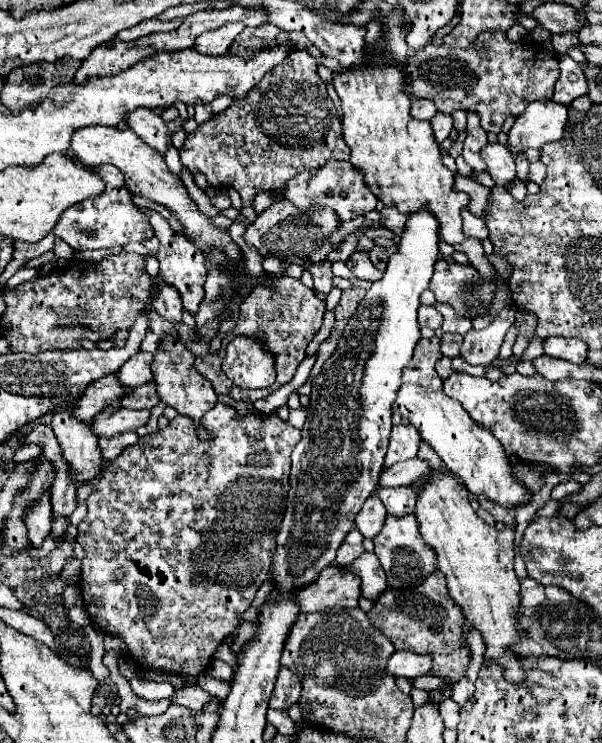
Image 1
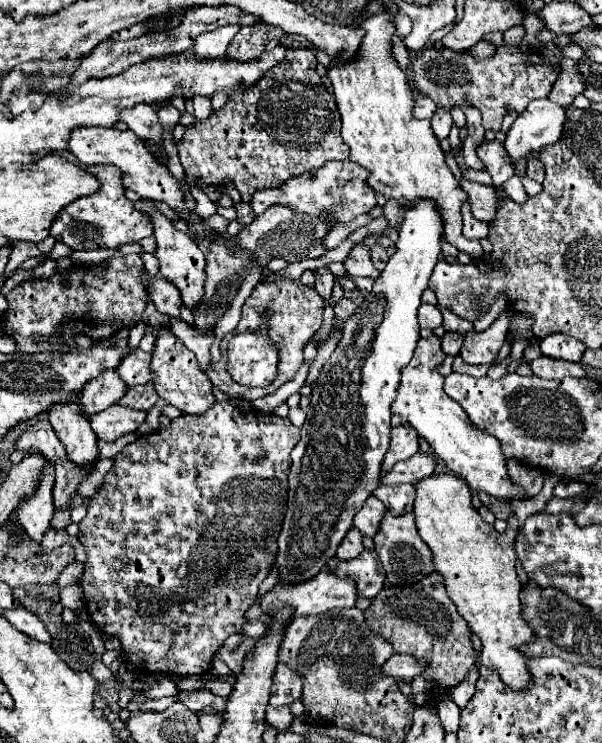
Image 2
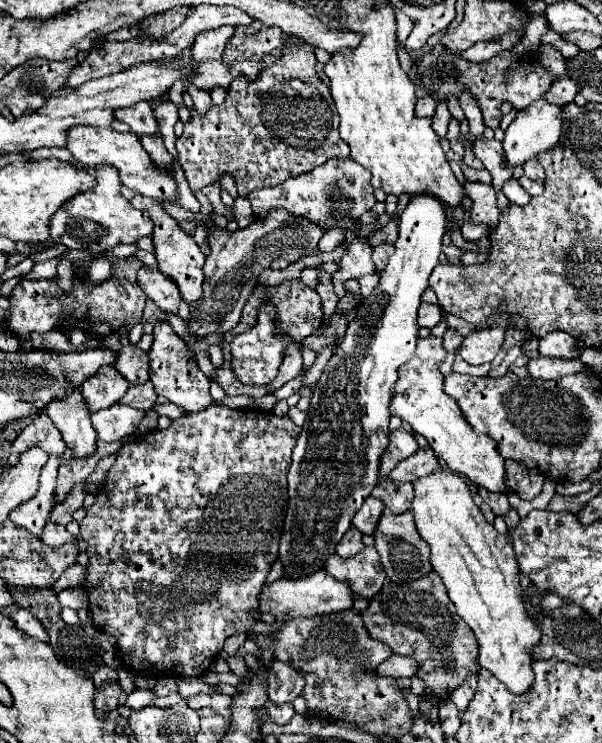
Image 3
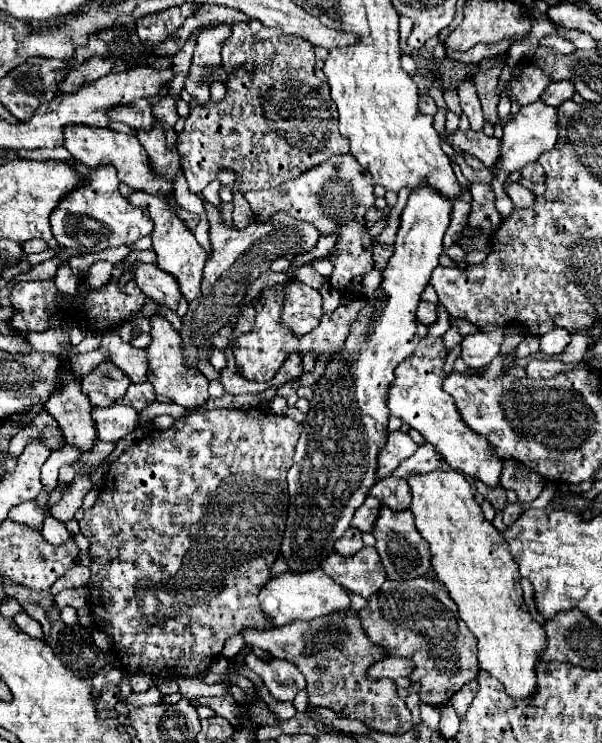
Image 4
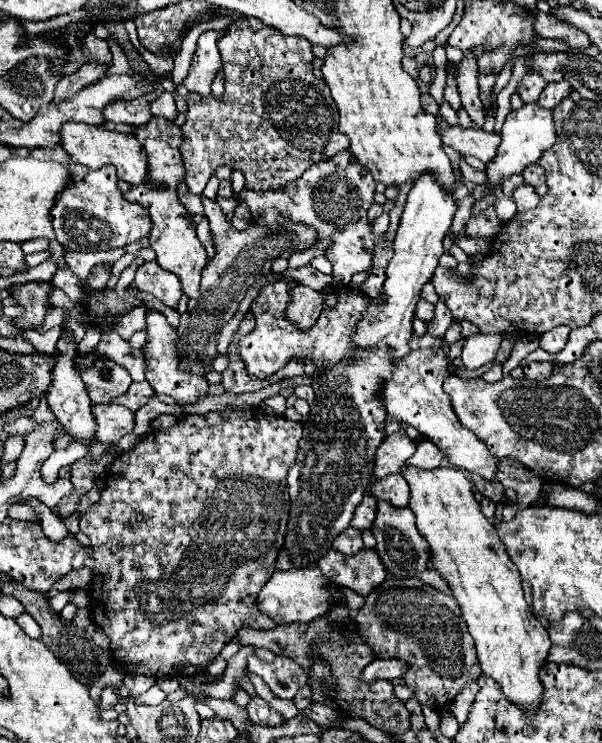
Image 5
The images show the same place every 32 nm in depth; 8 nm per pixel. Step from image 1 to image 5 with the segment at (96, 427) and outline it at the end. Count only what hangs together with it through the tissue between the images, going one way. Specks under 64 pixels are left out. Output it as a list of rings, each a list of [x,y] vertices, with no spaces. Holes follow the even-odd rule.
[[[94,404],[92,414],[96,418],[96,440],[112,444],[122,436],[130,434],[134,428],[134,412],[120,404]]]

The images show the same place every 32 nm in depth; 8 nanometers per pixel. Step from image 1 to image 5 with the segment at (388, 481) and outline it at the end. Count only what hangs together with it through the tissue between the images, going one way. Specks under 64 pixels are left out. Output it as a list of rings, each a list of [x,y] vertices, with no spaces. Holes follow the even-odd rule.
[[[422,440],[418,444],[414,456],[410,460],[406,460],[406,466],[408,464],[414,464],[418,468],[430,470],[430,468],[436,468],[436,466],[444,464],[444,460],[446,460],[446,454],[436,444],[432,444],[430,440]]]

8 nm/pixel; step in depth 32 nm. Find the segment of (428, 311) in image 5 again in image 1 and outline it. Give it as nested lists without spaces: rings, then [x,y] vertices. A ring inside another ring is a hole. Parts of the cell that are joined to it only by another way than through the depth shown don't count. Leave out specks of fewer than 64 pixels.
[[[420,306],[418,308],[418,322],[420,322],[420,326],[428,326],[428,328],[436,330],[442,326],[442,314],[434,306]]]

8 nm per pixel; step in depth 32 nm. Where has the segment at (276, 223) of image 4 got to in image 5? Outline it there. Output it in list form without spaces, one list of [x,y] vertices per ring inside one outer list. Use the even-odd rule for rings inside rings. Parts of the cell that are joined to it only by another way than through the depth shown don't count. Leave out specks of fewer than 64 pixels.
[[[204,194],[200,196],[204,204],[204,214],[208,216],[212,236],[214,236],[214,246],[216,246],[216,256],[212,262],[202,272],[202,282],[200,282],[200,298],[192,298],[188,302],[188,310],[180,316],[180,326],[176,328],[178,342],[176,350],[180,356],[180,368],[188,374],[194,376],[206,376],[208,370],[212,370],[212,360],[218,356],[218,346],[216,338],[226,322],[234,316],[238,310],[238,304],[246,296],[246,292],[260,280],[262,274],[270,274],[272,262],[276,258],[290,258],[292,252],[306,250],[308,246],[314,244],[316,234],[312,228],[304,228],[304,224],[294,224],[292,228],[282,228],[276,234],[268,234],[264,226],[250,224],[246,230],[238,232],[218,206],[218,202],[206,198]]]

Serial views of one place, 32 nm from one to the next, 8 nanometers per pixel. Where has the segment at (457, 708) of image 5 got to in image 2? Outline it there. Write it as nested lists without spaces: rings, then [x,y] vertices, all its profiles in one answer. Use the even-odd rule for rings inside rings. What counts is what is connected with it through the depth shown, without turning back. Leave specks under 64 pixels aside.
[[[472,668],[472,672],[468,674],[468,680],[464,680],[464,684],[458,684],[458,686],[450,692],[450,698],[456,702],[458,708],[464,708],[464,706],[468,704],[468,700],[474,696],[476,680],[478,680],[478,668]]]

